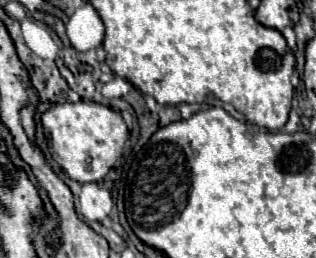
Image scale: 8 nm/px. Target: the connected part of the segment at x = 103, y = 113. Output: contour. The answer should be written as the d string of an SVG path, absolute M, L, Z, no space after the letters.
M84 100L78 104L54 104L48 112L42 114L42 126L44 130L50 130L54 160L64 168L64 172L72 180L80 184L100 182L120 160L122 148L128 140L128 126L120 112Z

